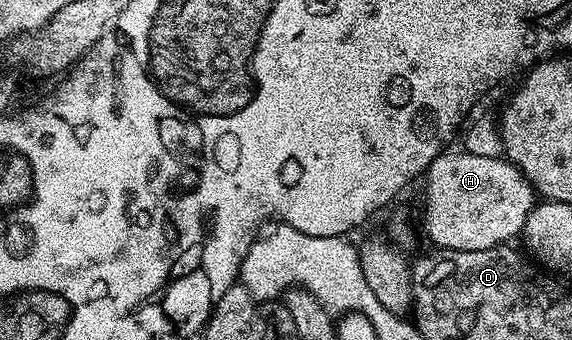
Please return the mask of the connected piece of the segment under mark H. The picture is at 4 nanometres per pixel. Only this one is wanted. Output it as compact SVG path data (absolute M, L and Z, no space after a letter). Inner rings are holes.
M443 152L426 169L426 199L422 202L422 226L426 234L443 250L479 250L509 243L518 238L528 216L536 205L534 185L526 179L518 167L505 157L472 156L465 152Z

